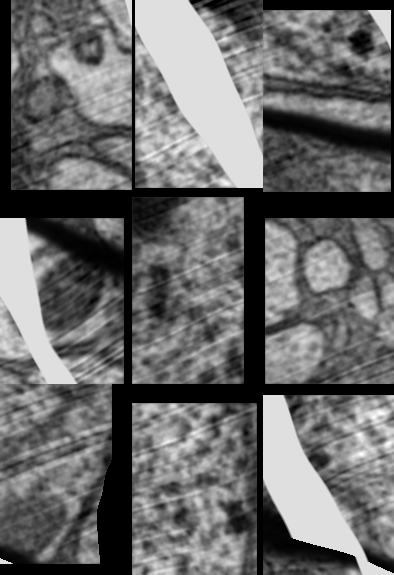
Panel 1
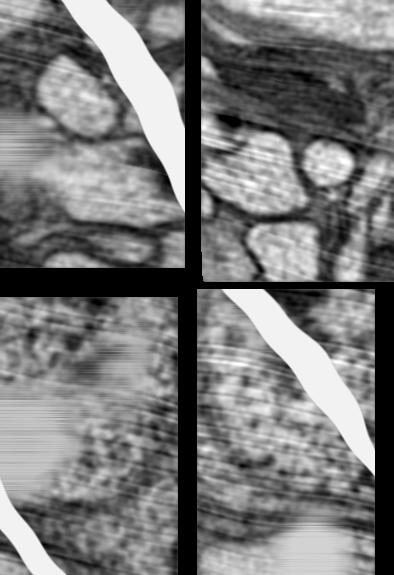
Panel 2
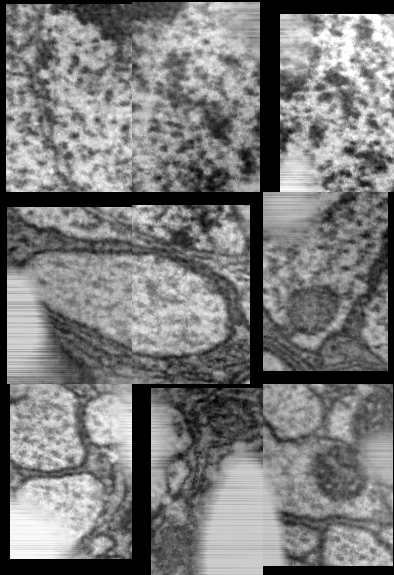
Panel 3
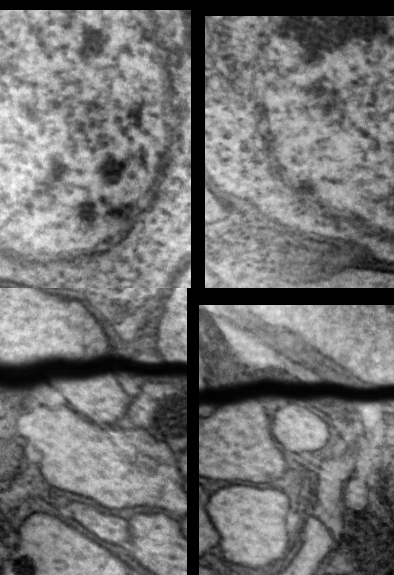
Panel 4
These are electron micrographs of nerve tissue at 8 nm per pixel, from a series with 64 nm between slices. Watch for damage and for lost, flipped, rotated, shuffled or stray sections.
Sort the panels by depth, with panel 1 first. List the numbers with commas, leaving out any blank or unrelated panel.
1, 3, 2, 4

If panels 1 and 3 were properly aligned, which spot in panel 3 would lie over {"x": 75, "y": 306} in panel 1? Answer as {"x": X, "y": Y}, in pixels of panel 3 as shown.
{"x": 344, "y": 485}

